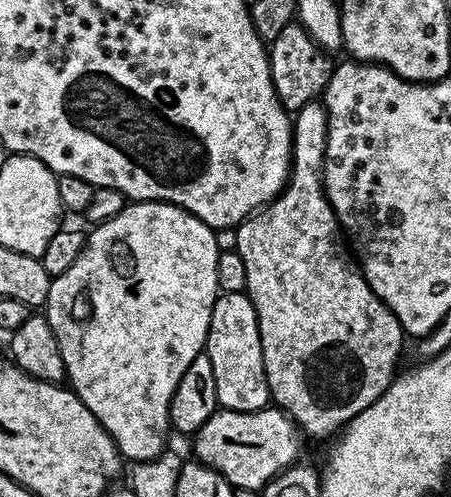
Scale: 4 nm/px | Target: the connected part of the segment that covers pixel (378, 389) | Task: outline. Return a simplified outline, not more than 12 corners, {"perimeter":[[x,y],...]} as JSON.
{"perimeter":[[327,109],[233,231],[271,403],[334,436],[405,340],[323,188]]}

